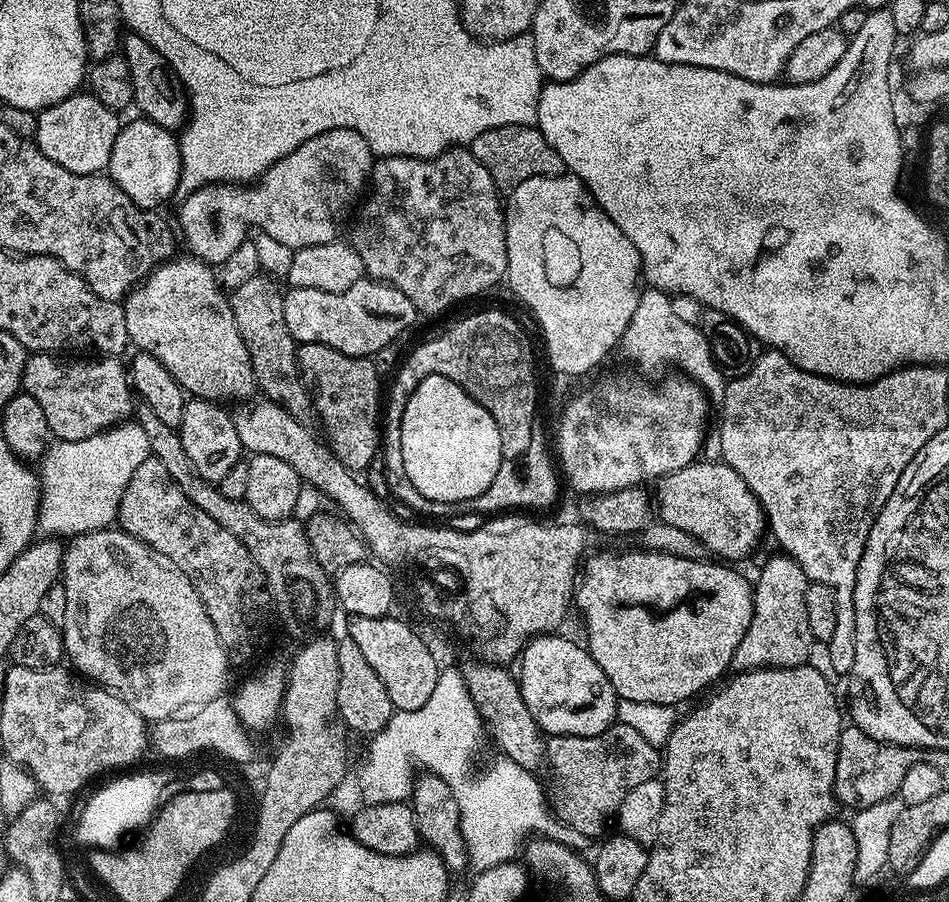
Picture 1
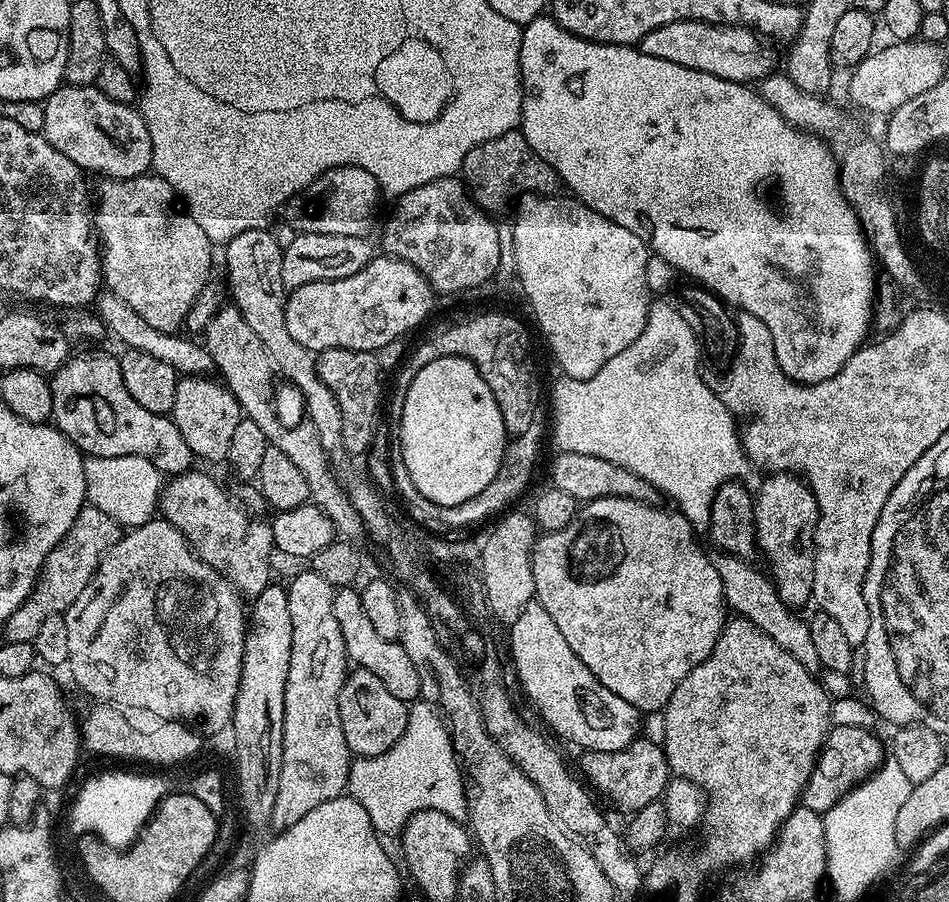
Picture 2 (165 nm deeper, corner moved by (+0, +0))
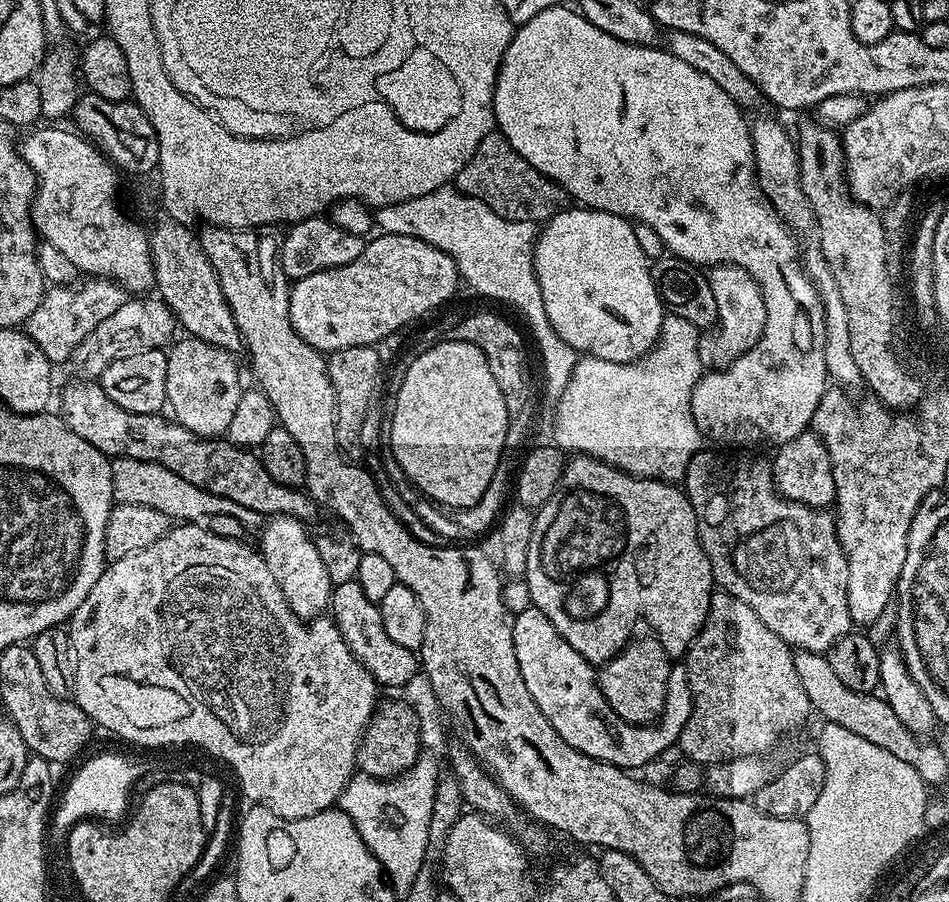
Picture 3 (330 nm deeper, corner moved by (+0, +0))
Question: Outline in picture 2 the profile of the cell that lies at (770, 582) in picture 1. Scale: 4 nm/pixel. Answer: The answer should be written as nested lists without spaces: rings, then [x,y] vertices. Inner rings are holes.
[[[773,472],[761,479],[759,488],[754,492],[754,503],[759,555],[768,559],[767,571],[782,602],[793,610],[800,610],[807,600],[813,599],[816,523],[820,517],[820,507],[812,487],[799,475]]]

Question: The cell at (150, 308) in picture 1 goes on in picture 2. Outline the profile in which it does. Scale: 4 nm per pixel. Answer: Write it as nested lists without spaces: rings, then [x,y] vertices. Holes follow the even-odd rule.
[[[145,174],[129,180],[99,181],[100,189],[94,192],[94,231],[102,249],[102,284],[107,291],[112,292],[130,310],[136,310],[154,326],[163,332],[175,333],[176,328],[188,319],[188,311],[194,306],[198,294],[209,283],[208,271],[212,268],[212,251],[214,245],[210,238],[194,222],[187,211],[175,208],[176,192],[160,176]]]

